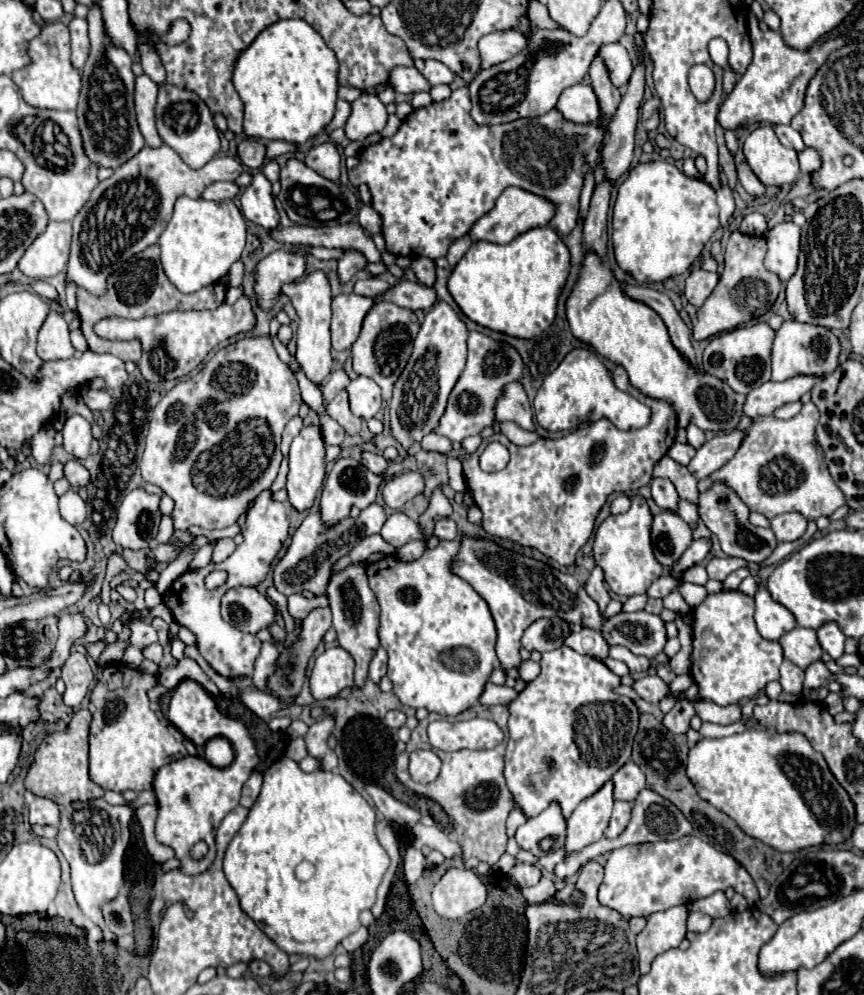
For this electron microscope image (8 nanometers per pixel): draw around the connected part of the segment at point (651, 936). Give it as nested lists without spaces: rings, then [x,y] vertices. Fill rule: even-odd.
[[[678,905],[648,917],[646,927],[638,933],[638,955],[642,975],[648,973],[654,957],[682,943],[686,935],[686,917],[688,917],[686,905]]]

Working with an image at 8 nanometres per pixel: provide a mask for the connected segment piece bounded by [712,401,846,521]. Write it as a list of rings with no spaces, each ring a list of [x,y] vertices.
[[[812,401],[806,403],[802,411],[788,421],[780,421],[774,417],[754,419],[738,453],[732,457],[732,461],[728,461],[720,471],[712,475],[712,483],[720,481],[728,485],[748,505],[750,511],[758,511],[766,519],[790,511],[804,515],[808,521],[816,521],[820,515],[832,515],[846,501],[844,493],[840,493],[838,485],[832,481],[828,473],[824,451],[814,439],[816,425],[818,409]]]

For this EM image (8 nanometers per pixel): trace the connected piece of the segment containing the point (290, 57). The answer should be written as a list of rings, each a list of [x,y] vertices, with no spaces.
[[[304,19],[276,21],[240,53],[232,83],[244,101],[244,133],[254,139],[306,143],[324,129],[336,109],[338,61],[318,31]]]

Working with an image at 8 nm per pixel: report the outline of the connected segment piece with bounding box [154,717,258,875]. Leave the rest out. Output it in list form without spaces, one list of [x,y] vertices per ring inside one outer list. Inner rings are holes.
[[[228,717],[226,738],[230,739],[230,743],[236,751],[232,765],[218,769],[218,767],[212,767],[210,763],[206,763],[206,759],[184,757],[180,761],[174,761],[174,763],[162,767],[154,779],[154,791],[158,797],[156,839],[162,845],[168,845],[174,849],[174,855],[180,861],[180,871],[188,873],[188,875],[200,875],[206,869],[210,869],[210,865],[216,857],[216,829],[220,827],[222,819],[234,807],[238,807],[242,785],[258,763],[254,741],[250,739],[248,729],[240,721]],[[196,841],[206,841],[210,847],[208,857],[204,857],[202,861],[192,861],[188,857],[188,851]]]

